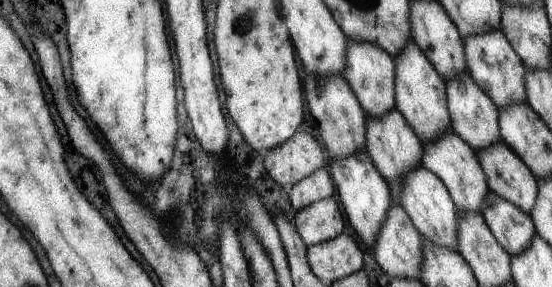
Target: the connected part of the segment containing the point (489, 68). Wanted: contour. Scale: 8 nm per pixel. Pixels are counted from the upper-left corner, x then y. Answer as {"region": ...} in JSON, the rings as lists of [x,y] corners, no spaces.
{"region":[[[498,29],[465,37],[464,45],[465,55],[468,57],[468,72],[500,110],[516,103],[526,102],[525,63],[505,33]]]}

